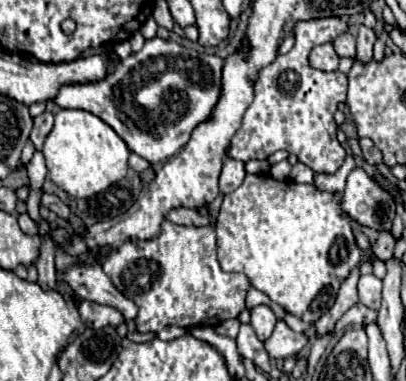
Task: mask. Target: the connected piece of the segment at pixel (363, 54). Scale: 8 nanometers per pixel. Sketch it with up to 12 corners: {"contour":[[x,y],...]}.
{"contour":[[361,25],[357,35],[357,61],[373,59],[377,36]]}

